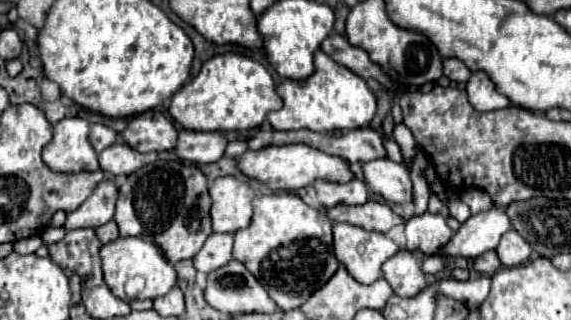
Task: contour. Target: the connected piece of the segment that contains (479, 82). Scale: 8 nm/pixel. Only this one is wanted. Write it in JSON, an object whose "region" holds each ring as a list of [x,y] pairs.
{"region":[[[475,71],[471,75],[471,79],[467,81],[467,95],[469,95],[469,103],[477,111],[495,111],[511,105],[511,101],[495,89],[493,81],[483,71]]]}

